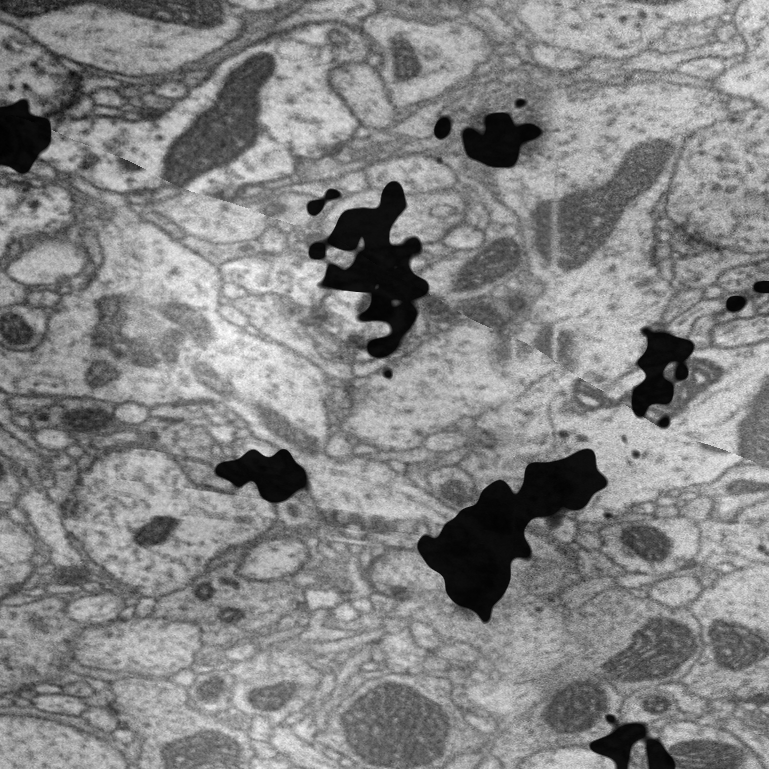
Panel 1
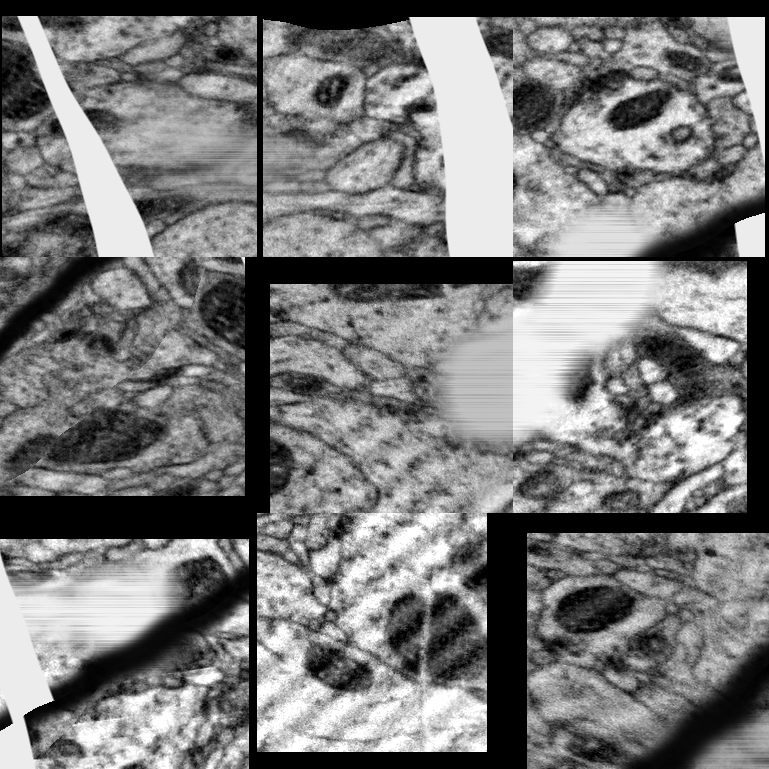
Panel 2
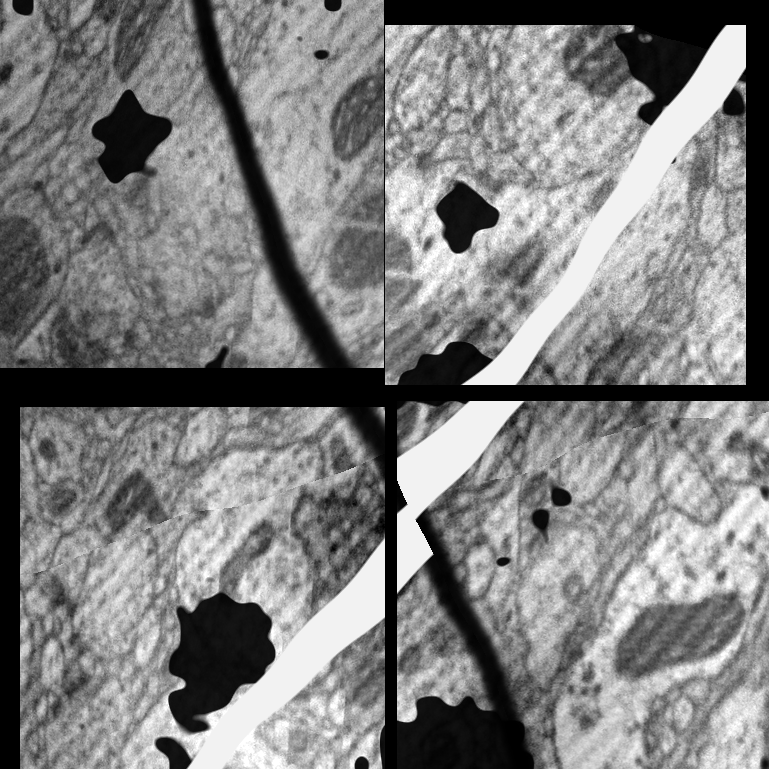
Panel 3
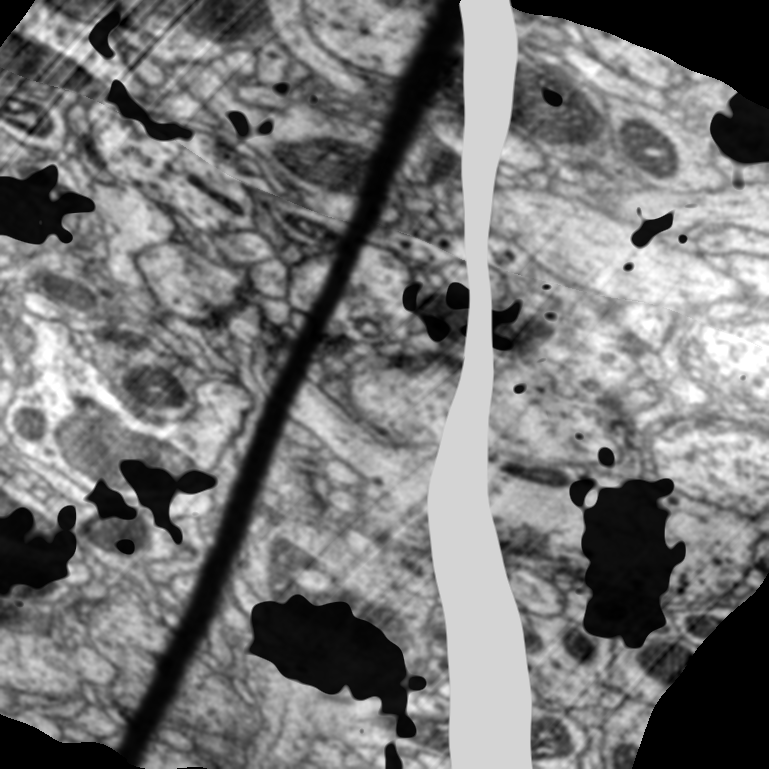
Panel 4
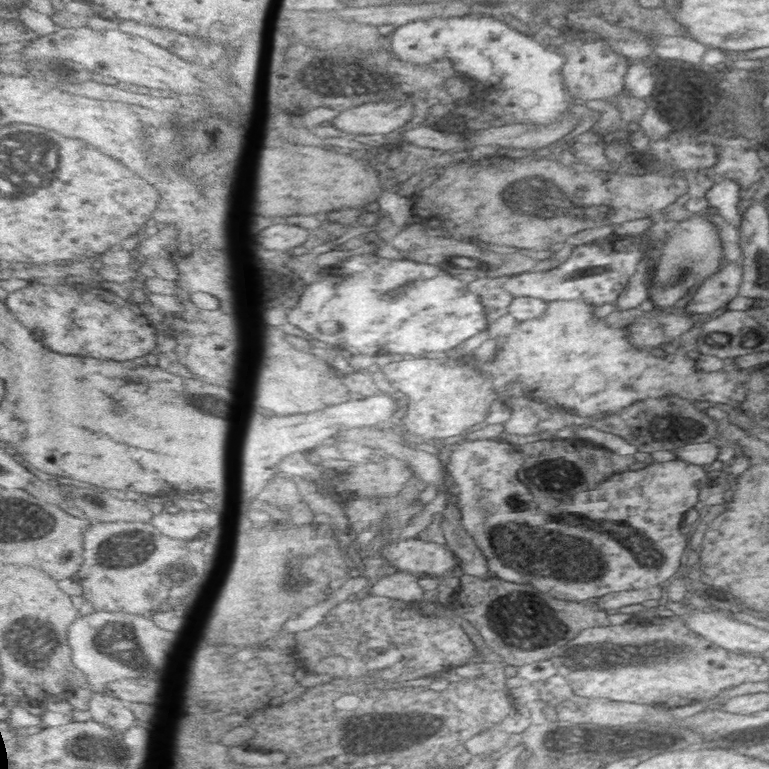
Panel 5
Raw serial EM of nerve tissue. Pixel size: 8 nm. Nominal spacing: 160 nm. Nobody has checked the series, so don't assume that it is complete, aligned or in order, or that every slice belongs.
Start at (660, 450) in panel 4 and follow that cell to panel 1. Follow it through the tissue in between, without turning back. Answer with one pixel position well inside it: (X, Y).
(740, 333)

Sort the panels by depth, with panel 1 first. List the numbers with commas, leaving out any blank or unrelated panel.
1, 3, 2, 5, 4

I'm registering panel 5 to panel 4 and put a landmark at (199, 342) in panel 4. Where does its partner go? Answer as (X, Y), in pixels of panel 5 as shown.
(544, 416)

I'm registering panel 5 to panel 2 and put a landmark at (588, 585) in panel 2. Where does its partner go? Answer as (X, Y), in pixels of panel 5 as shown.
(118, 528)

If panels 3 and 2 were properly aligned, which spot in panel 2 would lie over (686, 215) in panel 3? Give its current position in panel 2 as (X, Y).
(357, 392)

